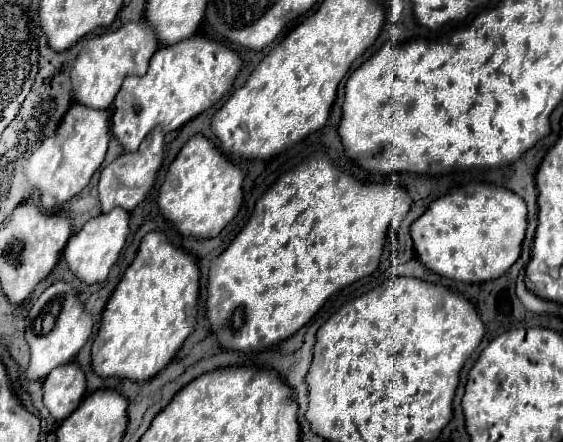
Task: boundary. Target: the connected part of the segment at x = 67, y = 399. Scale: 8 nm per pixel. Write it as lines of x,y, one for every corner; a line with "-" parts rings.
76,362
58,366
58,370
50,372
50,376
44,380
44,406
58,422
68,418
80,406
84,394
86,380

